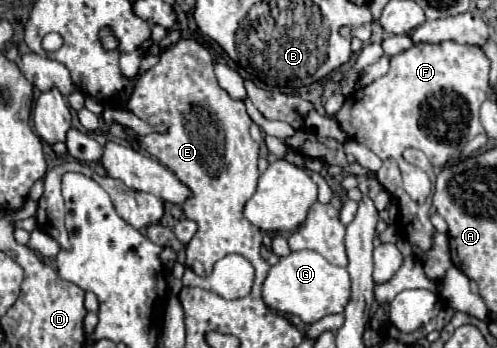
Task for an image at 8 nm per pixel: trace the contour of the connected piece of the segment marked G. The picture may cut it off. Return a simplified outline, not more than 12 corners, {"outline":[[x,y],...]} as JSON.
{"outline":[[316,251],[270,267],[262,301],[310,325],[344,311],[350,275]]}

